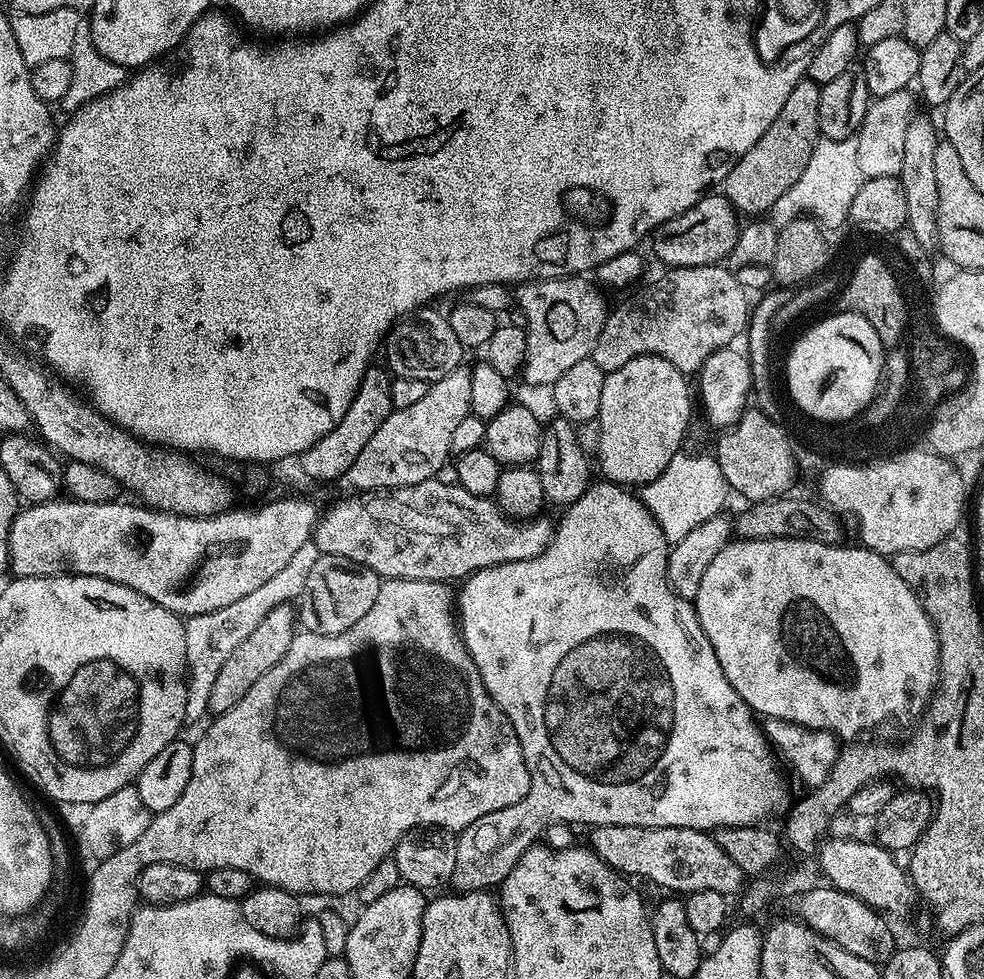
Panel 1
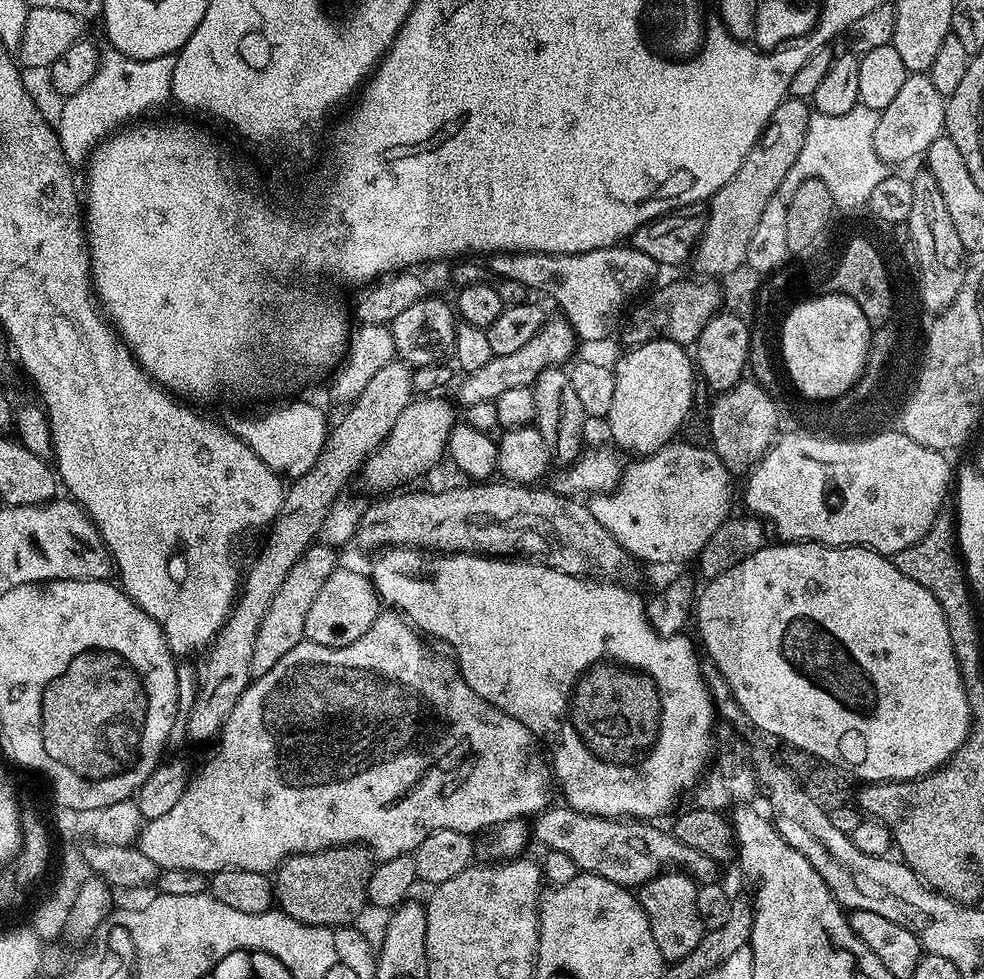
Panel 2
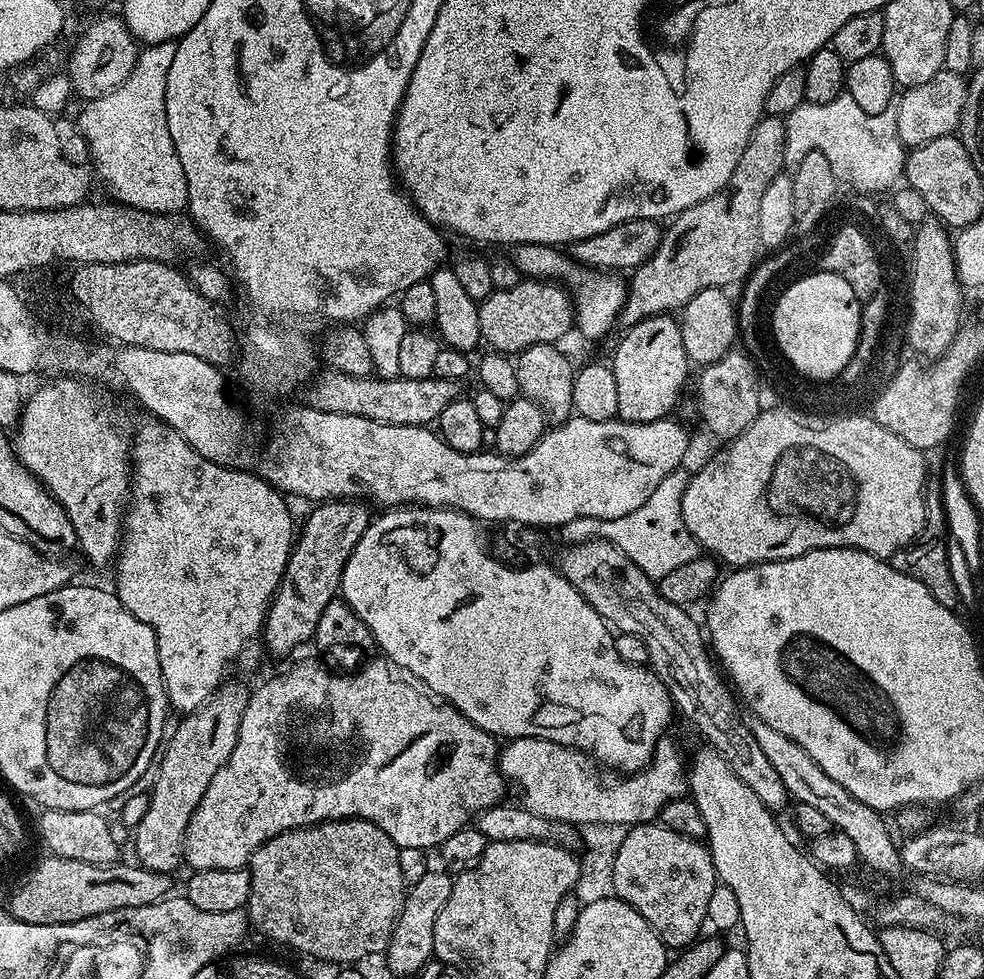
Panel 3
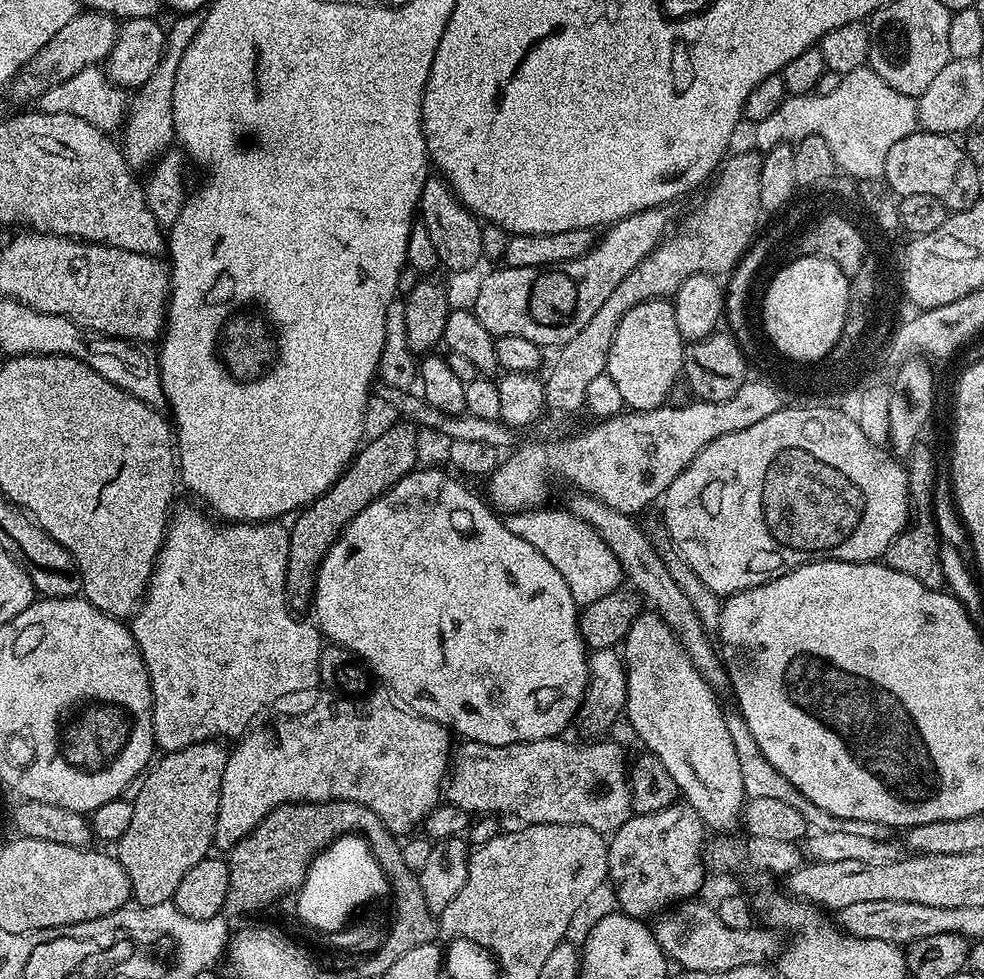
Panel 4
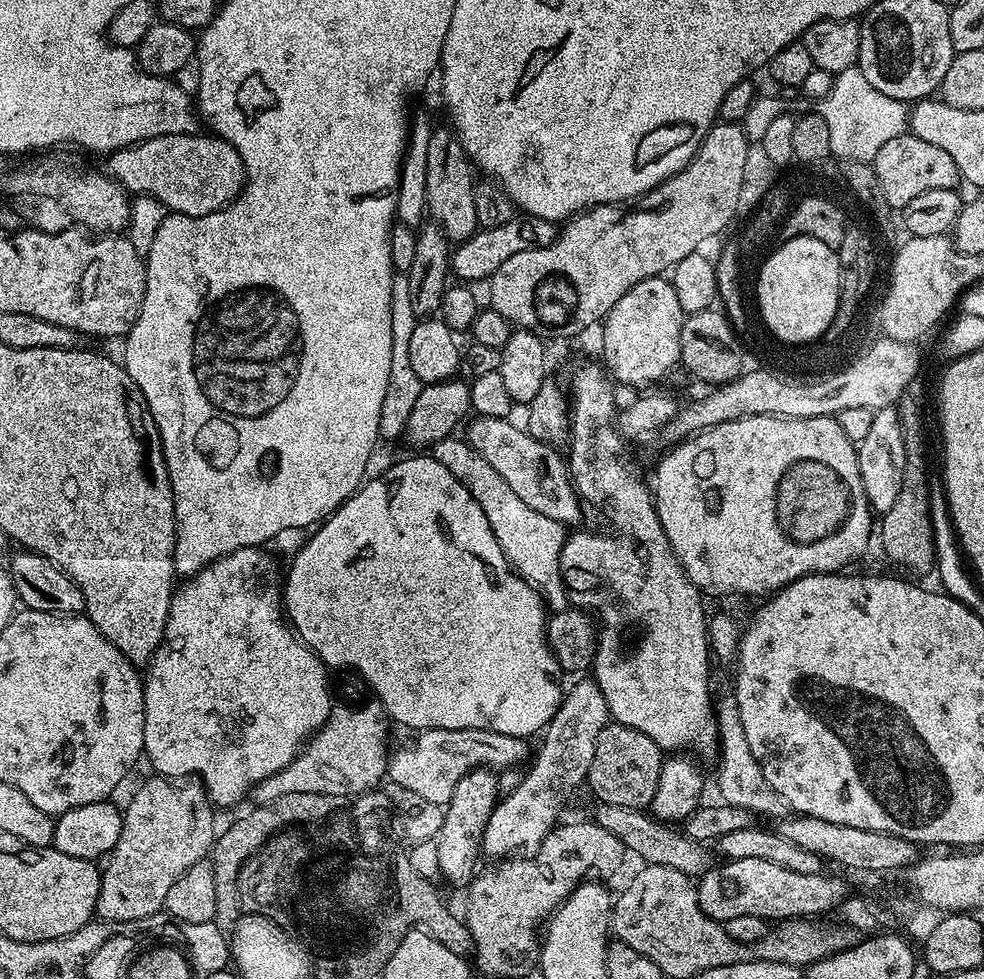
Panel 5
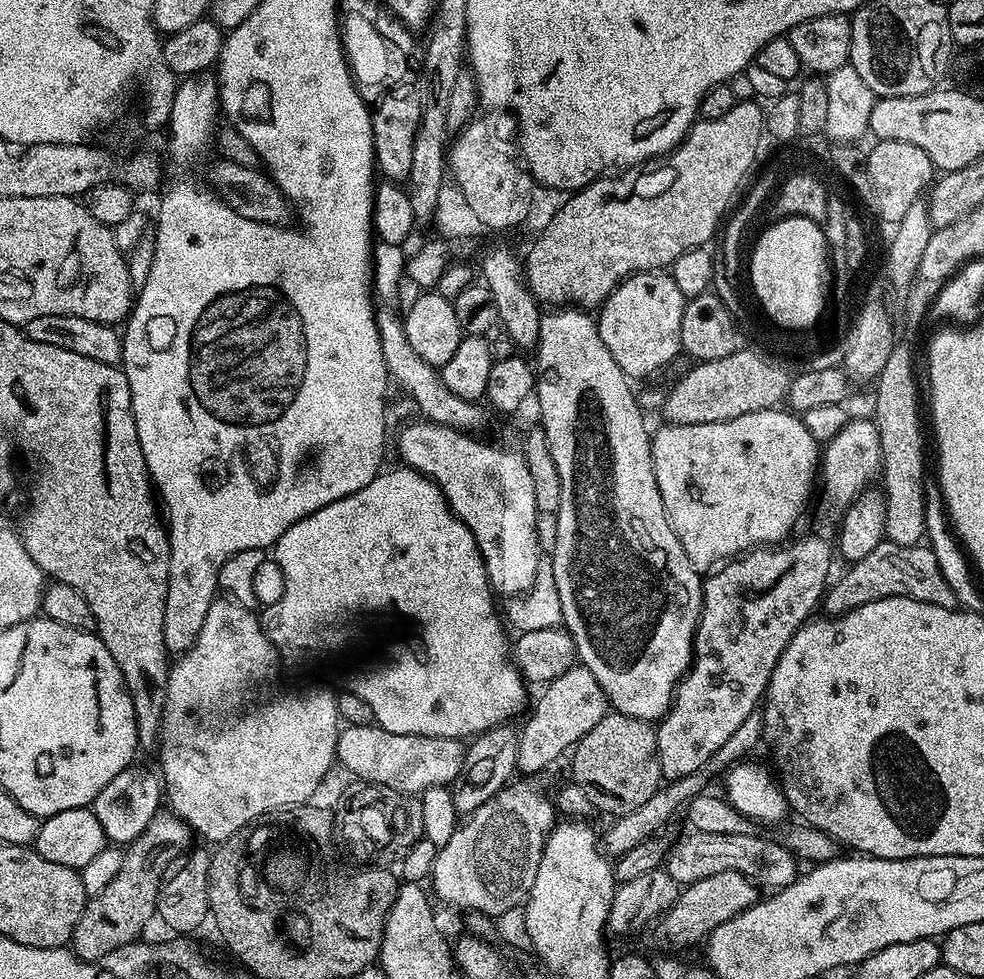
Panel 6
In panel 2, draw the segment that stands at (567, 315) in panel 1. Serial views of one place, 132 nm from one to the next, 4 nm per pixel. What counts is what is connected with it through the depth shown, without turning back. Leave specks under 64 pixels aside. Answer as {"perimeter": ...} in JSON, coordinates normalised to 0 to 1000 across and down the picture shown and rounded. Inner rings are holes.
{"perimeter":[[[568,321],[562,323],[562,327],[561,324],[554,326],[552,333],[543,341],[543,345],[539,345],[535,353],[522,358],[522,362],[501,364],[498,370],[494,370],[494,374],[471,381],[466,385],[467,393],[463,396],[463,404],[468,409],[468,414],[503,411],[506,402],[514,402],[514,398],[523,398],[525,394],[540,396],[551,378],[576,373],[582,367],[587,344],[572,323]]]}

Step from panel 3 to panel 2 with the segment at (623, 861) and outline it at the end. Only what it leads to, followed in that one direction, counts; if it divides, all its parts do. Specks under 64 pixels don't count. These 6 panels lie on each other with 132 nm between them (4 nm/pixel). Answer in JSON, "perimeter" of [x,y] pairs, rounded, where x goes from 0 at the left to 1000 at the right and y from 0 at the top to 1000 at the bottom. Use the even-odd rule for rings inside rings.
{"perimeter":[[[675,889],[649,904],[648,918],[661,942],[661,954],[669,962],[669,970],[676,983],[692,981],[713,962],[716,946],[709,938],[709,903],[694,889]]]}

